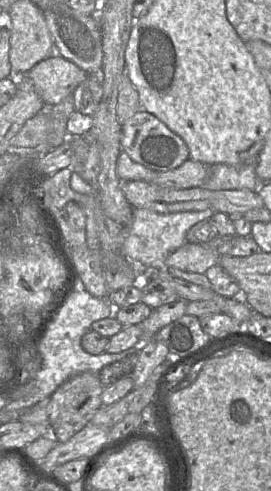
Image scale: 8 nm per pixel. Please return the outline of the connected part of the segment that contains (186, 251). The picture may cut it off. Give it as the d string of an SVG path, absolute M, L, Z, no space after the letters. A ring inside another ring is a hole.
M186 242L169 254L165 265L182 271L205 274L207 269L218 264L218 257L219 254L214 249L200 243Z

